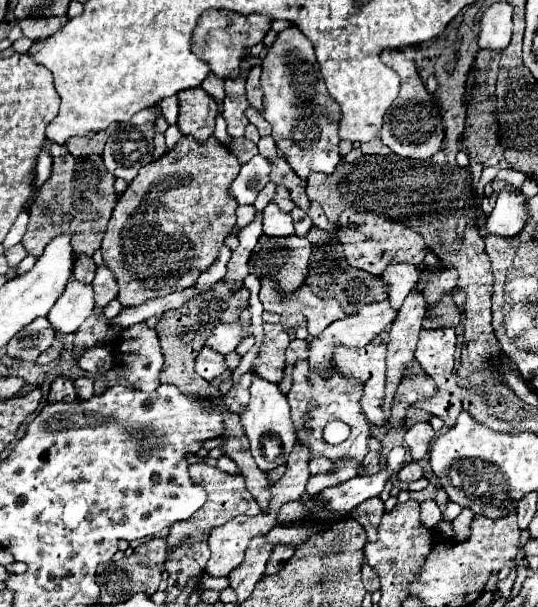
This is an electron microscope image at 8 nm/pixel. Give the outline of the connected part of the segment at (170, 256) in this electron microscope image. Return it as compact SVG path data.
M183 136L175 150L169 150L163 158L139 170L137 178L119 196L101 246L103 262L113 270L119 282L117 300L123 308L139 306L145 300L191 288L201 272L215 262L223 240L235 226L237 202L227 198L227 186L235 180L239 166L237 158L215 136L211 136L205 144L195 142L191 136Z

